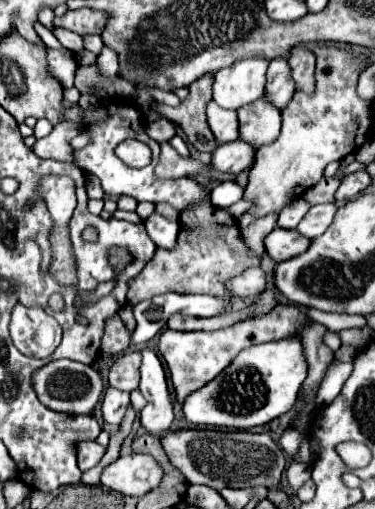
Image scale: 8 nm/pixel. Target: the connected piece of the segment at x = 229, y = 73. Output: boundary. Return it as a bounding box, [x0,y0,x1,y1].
[214,56,268,110]

